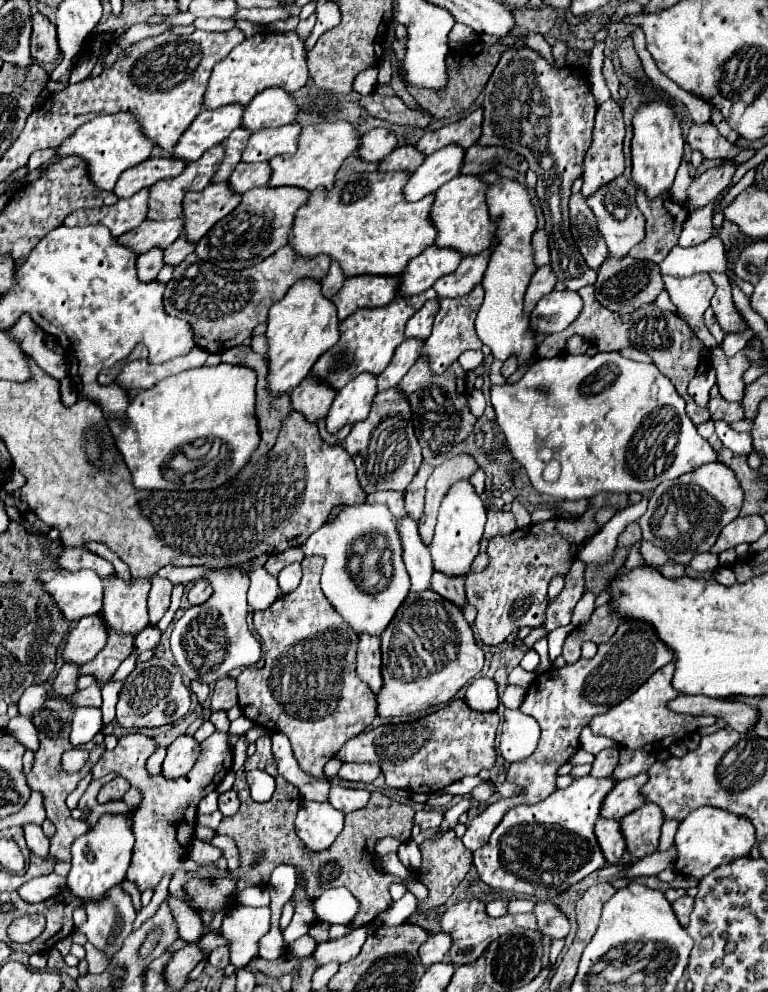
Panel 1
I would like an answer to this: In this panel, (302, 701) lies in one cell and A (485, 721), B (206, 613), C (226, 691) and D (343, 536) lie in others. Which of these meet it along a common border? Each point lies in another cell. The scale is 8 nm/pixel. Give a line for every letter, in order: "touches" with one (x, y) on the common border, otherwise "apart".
A: touches (348, 740)
B: touches (259, 641)
C: touches (236, 691)
D: touches (332, 605)

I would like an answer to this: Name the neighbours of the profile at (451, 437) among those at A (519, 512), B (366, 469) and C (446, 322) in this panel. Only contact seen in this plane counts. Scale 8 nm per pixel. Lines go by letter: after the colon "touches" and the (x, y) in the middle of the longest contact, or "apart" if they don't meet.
A: apart
B: touches (411, 421)
C: touches (430, 368)

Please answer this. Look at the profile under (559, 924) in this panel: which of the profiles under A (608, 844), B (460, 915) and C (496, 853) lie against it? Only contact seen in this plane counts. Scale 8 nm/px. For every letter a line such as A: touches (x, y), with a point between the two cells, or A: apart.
A: apart
B: touches (536, 921)
C: touches (543, 900)

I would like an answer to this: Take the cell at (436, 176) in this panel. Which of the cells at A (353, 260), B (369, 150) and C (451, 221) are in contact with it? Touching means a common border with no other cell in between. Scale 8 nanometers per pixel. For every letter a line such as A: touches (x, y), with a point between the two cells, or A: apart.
A: touches (410, 200)
B: apart
C: touches (446, 182)

